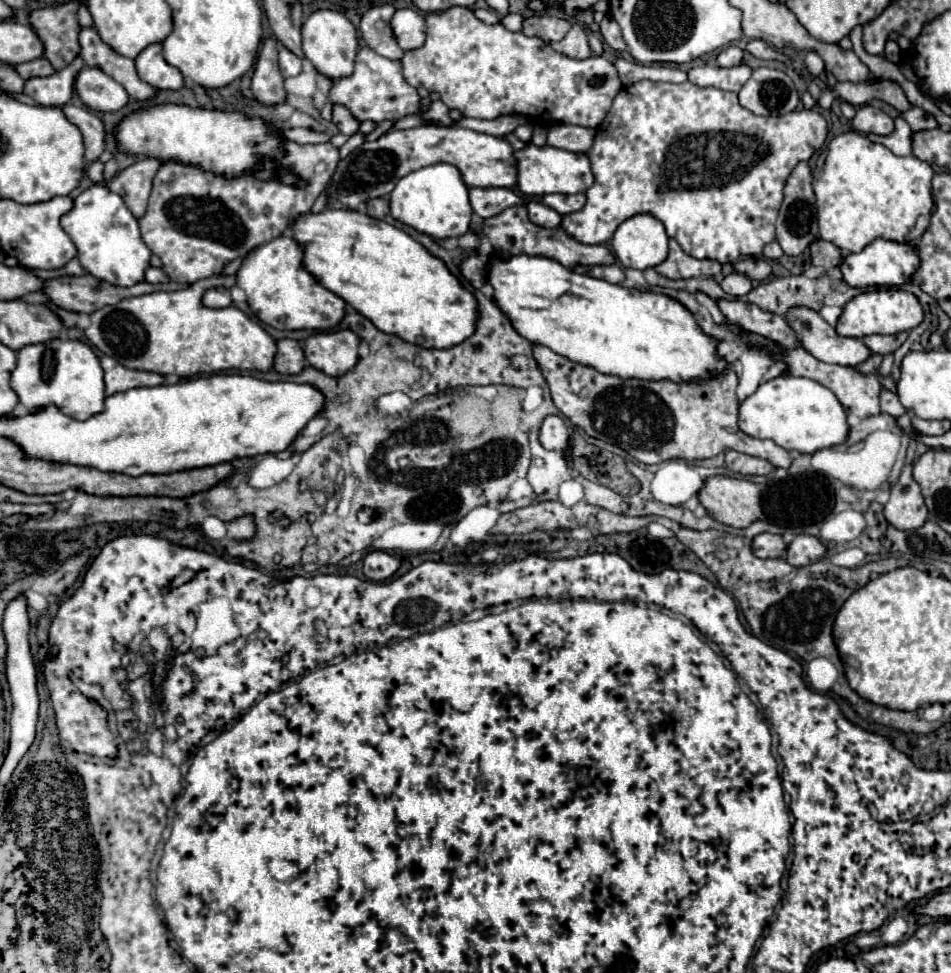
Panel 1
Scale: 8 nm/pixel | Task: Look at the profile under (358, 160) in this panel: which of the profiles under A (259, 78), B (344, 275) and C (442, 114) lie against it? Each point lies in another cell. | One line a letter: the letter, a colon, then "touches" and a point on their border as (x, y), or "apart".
A: apart
B: touches (350, 209)
C: touches (441, 124)

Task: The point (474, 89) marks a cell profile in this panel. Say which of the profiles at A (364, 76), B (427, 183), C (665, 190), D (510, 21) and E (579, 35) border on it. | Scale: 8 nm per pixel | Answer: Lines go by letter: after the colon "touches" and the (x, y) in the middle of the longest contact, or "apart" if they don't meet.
A: touches (404, 77)
B: apart
C: touches (610, 108)
D: touches (509, 29)
E: touches (568, 55)

